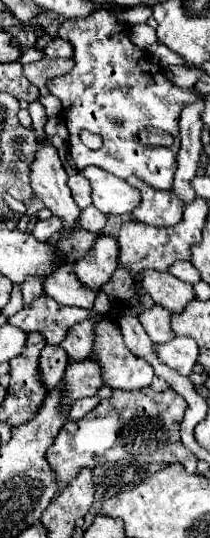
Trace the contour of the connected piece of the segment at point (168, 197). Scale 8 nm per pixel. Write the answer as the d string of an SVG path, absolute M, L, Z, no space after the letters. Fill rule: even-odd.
M128 177L126 181L142 193L140 205L132 211L134 221L154 227L172 227L182 219L184 205L180 199L174 197L172 191L156 191L138 177Z

